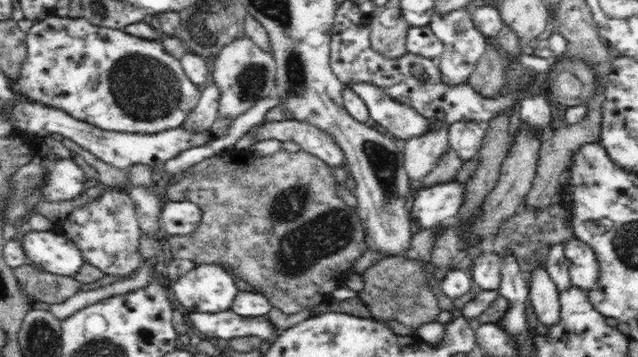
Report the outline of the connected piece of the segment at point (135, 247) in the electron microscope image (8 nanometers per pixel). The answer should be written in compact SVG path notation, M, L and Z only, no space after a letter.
M105 191L101 197L81 208L75 209L65 220L54 224L52 231L69 237L82 250L85 262L111 276L127 278L142 265L140 254L141 227L137 221L135 205L127 193Z

